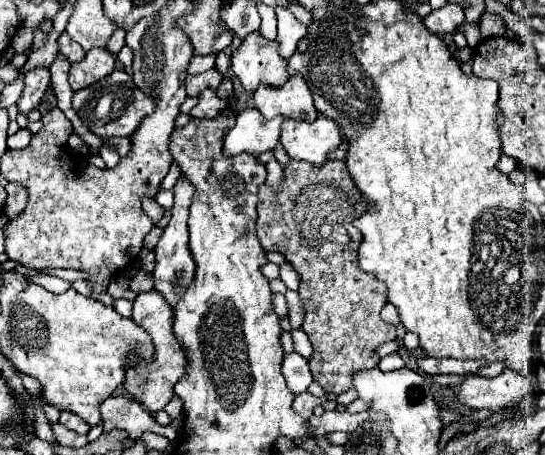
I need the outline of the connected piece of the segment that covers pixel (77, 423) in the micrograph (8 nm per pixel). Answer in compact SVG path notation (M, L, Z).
M63 411L63 413L61 413L59 423L61 423L61 425L65 425L65 427L69 427L71 431L75 431L75 433L83 433L83 435L87 435L87 433L89 433L89 429L91 429L91 425L89 425L89 423L85 423L83 419L79 419L77 415L67 413L67 411Z

